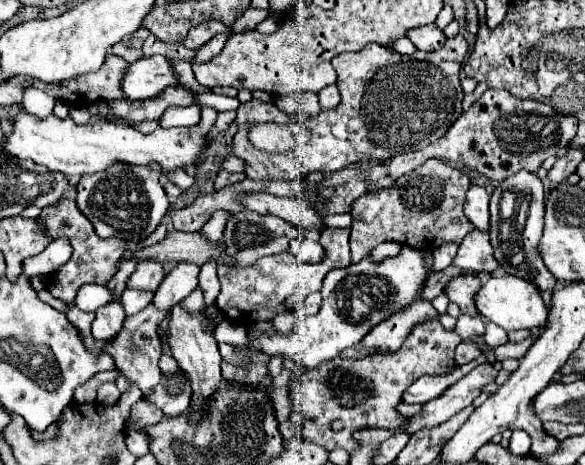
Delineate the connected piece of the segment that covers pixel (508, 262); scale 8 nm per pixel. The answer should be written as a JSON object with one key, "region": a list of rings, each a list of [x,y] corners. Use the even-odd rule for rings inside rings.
{"region":[[[519,171],[517,175],[511,175],[503,183],[499,183],[491,195],[489,201],[489,213],[491,213],[491,247],[495,251],[495,259],[501,265],[503,273],[523,277],[529,283],[535,283],[541,291],[543,289],[553,289],[555,279],[549,275],[549,269],[541,261],[541,255],[537,251],[537,243],[543,235],[543,213],[545,213],[545,193],[543,193],[543,183],[535,173],[529,171]],[[511,191],[515,193],[515,205],[513,205],[513,215],[509,219],[503,219],[501,213],[501,199],[503,193]]]}

